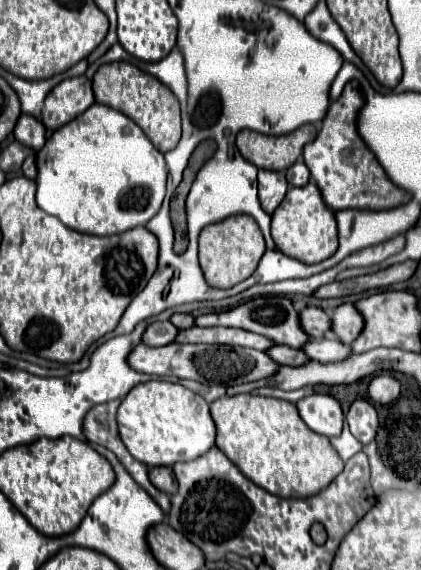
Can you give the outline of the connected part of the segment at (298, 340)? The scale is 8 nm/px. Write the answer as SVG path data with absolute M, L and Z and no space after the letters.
M262 296L262 298L254 298L246 304L240 304L232 310L226 312L218 312L218 314L204 314L196 318L196 326L232 326L232 328L242 328L242 330L250 330L256 334L262 334L270 340L274 340L276 344L286 344L292 348L302 348L310 336L302 330L300 326L300 316L298 310L294 308L292 300L286 296Z

